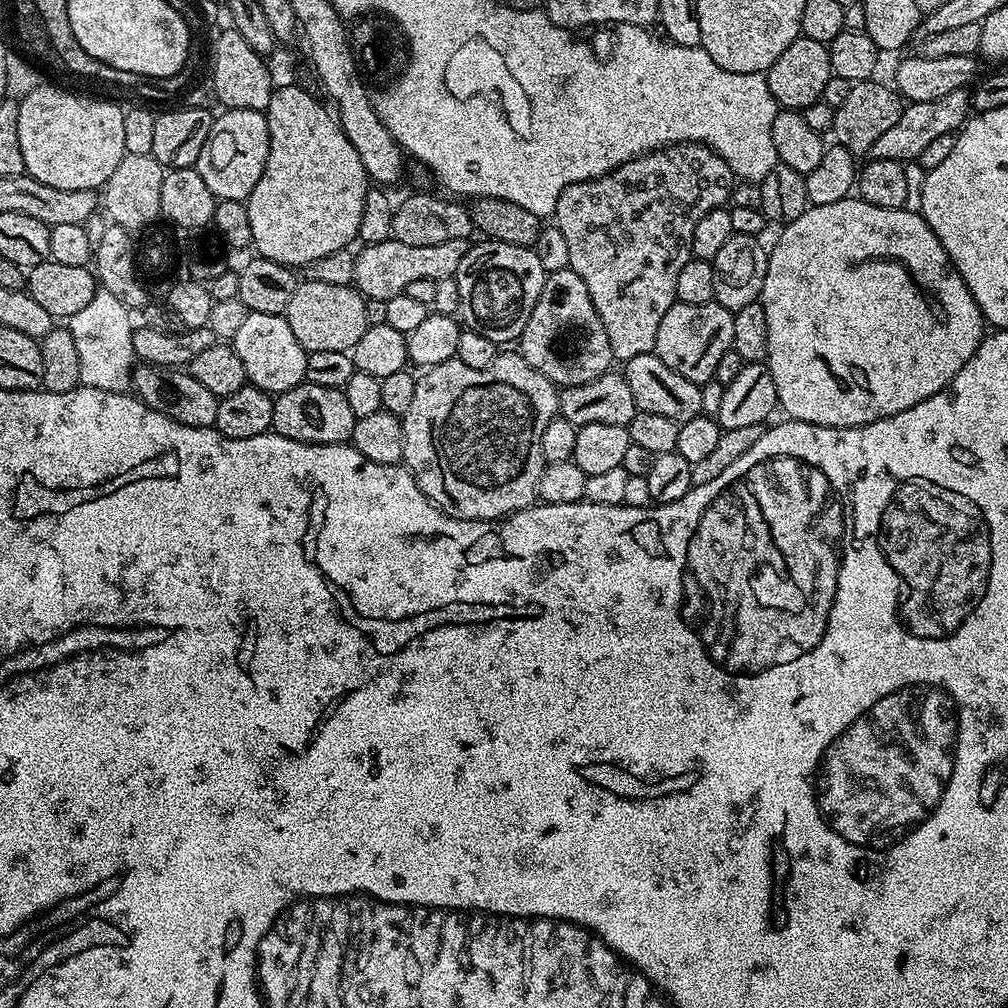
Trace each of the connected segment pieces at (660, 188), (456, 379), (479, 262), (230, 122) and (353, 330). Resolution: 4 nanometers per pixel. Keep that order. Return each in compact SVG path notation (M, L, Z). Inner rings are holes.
M670 144L634 158L593 180L566 186L558 198L554 227L570 242L568 267L586 282L594 310L606 328L610 350L617 361L656 351L658 326L666 310L677 303L678 270L692 256L694 226L715 208L732 199L734 177L728 163L706 144Z
M516 350L501 351L486 366L486 370L470 370L466 362L458 359L447 360L441 364L436 364L433 368L427 369L416 381L414 386L414 398L410 405L410 410L402 418L404 426L404 458L403 467L407 468L416 479L416 484L426 494L426 498L431 504L436 505L440 511L445 512L447 516L453 516L459 520L490 520L497 521L504 519L505 516L514 514L523 508L530 508L537 503L538 493L536 487L542 478L546 467L542 458L542 434L546 431L546 425L559 413L560 410L560 392L557 385L552 384L538 370L534 370Z
M491 238L481 241L469 247L456 271L460 299L458 316L467 331L482 334L482 338L490 338L497 346L508 346L511 340L512 343L519 341L538 302L538 294L542 294L546 274L542 262L538 262L535 247L523 248Z
M229 108L221 113L213 119L210 138L206 138L194 166L217 200L247 201L254 186L258 186L258 178L262 178L262 170L266 170L270 154L268 118L258 110Z
M313 280L297 283L286 315L290 330L294 330L294 338L298 338L307 353L314 350L342 350L351 353L358 338L362 338L370 326L366 322L366 297L352 284L333 286L330 282Z

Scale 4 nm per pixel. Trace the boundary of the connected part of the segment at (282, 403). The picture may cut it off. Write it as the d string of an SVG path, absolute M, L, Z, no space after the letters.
M305 382L294 386L294 390L279 393L272 402L271 431L282 438L294 438L294 442L347 444L351 441L356 421L350 402L346 402L346 394L339 388Z

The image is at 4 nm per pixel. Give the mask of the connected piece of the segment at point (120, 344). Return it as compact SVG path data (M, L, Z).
M98 290L94 298L67 321L66 327L74 338L78 350L78 366L82 369L80 383L86 388L128 392L132 383L134 365L137 363L132 345L133 313L114 294Z

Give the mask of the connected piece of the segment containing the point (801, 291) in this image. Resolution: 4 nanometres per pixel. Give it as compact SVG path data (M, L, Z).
M849 198L842 202L830 202L830 206L811 205L794 222L783 225L776 245L768 252L766 282L760 291L759 303L764 305L766 314L766 338L768 339L767 366L774 378L776 403L784 416L790 420L801 420L807 424L817 424L827 428L857 428L875 420L910 410L918 402L926 402L934 394L951 384L954 374L970 362L974 350L984 341L986 321L980 307L974 302L966 282L950 262L942 242L930 230L919 212L908 212L904 208L883 208L859 198Z

